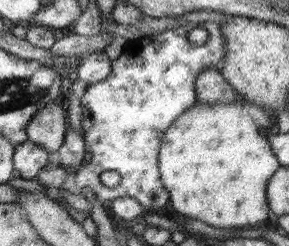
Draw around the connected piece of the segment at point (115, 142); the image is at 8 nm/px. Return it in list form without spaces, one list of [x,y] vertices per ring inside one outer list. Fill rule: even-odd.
[[[191,21],[160,33],[147,34],[129,40],[119,57],[112,61],[112,73],[109,77],[105,78],[105,81],[89,85],[82,96],[81,126],[87,158],[79,165],[80,169],[64,170],[60,160],[49,160],[35,179],[42,186],[62,188],[69,194],[83,195],[89,189],[103,204],[117,197],[129,197],[142,204],[145,210],[161,210],[170,199],[167,189],[163,186],[157,162],[163,135],[176,118],[198,102],[194,89],[198,74],[202,73],[203,69],[216,68],[220,60],[223,60],[224,54],[223,33],[220,24],[213,21],[197,23]],[[198,26],[205,28],[209,33],[208,39],[201,46],[197,46],[187,38],[188,32]],[[105,170],[115,170],[121,176],[118,186],[109,188],[101,183],[99,176]]]

